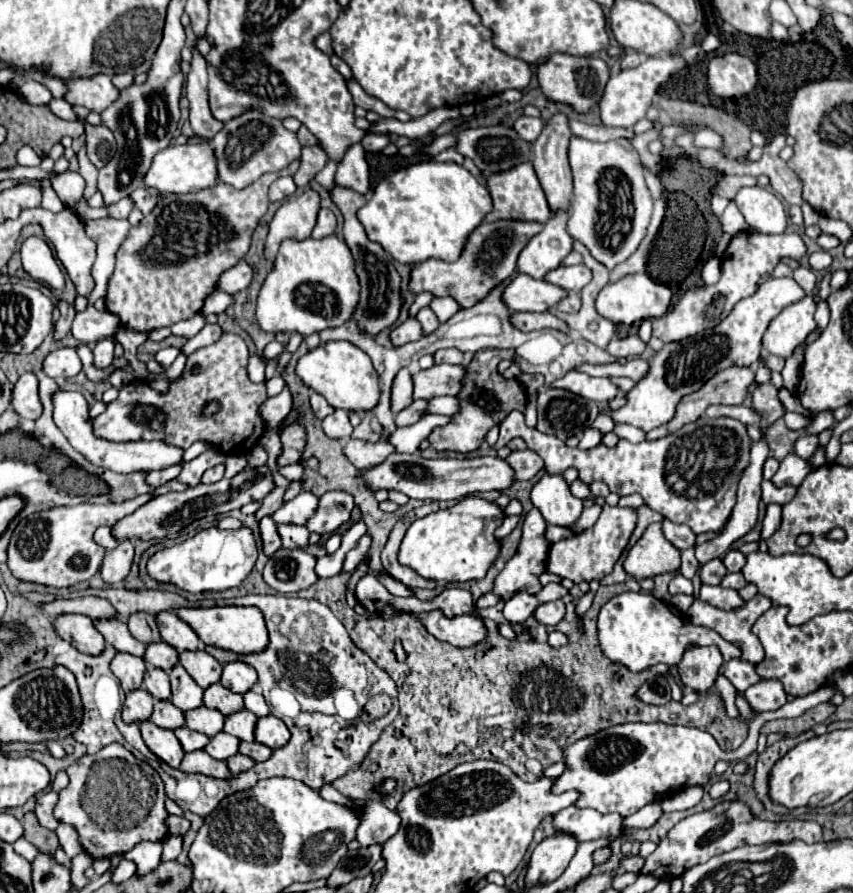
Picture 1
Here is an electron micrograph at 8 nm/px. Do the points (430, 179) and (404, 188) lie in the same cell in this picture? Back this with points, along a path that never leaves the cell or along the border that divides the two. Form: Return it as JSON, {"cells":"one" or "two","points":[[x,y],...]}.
{"cells":"one","points":[[417,184]]}

